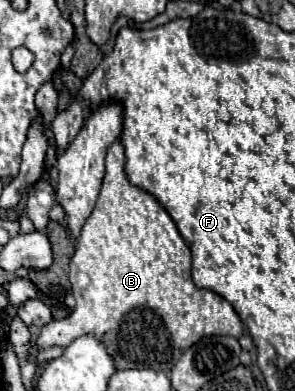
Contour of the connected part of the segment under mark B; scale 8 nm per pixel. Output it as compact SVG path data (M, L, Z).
M114 141L106 155L106 175L102 183L100 197L92 215L86 219L82 233L76 243L76 251L70 259L70 283L76 297L76 307L68 319L52 321L40 331L36 345L48 349L54 345L68 347L74 339L82 335L98 337L110 355L114 357L118 369L162 369L170 373L178 357L196 341L208 335L232 335L240 337L244 325L232 305L210 289L198 289L190 277L192 257L184 243L178 227L166 209L142 187L128 181L124 171L124 147Z

